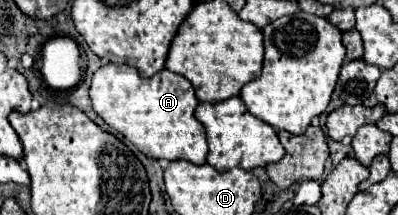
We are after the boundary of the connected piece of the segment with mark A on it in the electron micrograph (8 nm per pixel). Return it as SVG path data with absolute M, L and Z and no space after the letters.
M108 63L94 73L90 99L94 111L148 157L168 161L186 159L196 165L206 163L206 129L194 117L198 99L186 77L168 69L158 71L154 77L142 77L136 67Z

